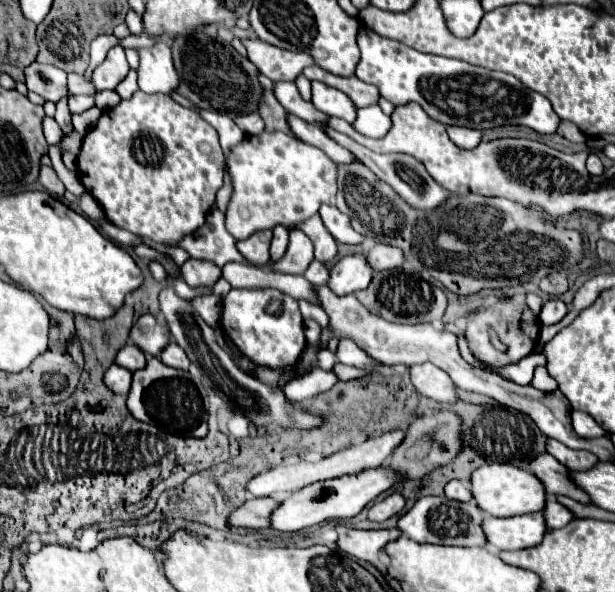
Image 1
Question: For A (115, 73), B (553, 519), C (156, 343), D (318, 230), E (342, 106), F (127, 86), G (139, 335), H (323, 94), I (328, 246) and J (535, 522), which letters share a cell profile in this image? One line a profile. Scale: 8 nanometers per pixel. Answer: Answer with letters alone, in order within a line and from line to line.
A
B
C G
D I
E H
F
J

